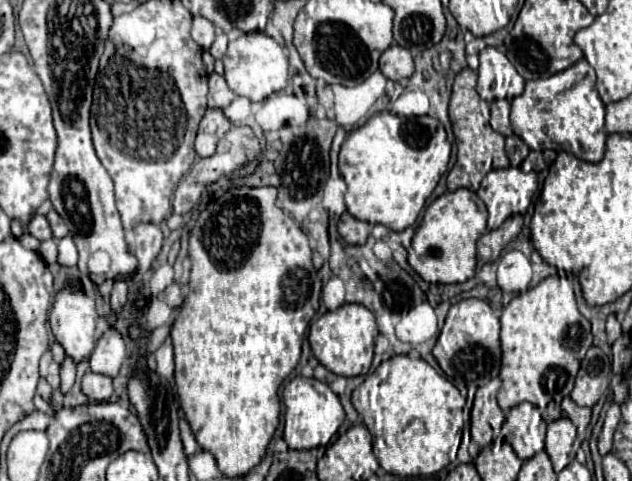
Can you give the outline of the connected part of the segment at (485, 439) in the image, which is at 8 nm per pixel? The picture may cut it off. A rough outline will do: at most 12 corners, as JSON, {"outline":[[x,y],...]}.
{"outline":[[502,380],[480,386],[471,409],[470,433],[480,446],[500,434],[504,412],[496,404]]}

